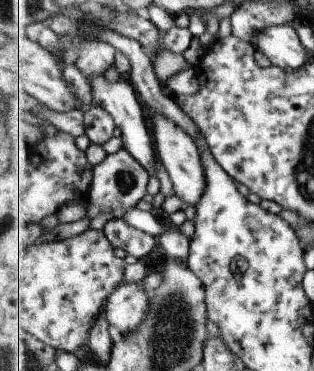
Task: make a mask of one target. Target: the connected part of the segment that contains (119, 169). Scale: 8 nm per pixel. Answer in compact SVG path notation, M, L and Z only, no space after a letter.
M122 148L114 154L107 155L105 159L94 166L92 190L89 190L89 202L100 208L120 208L129 211L133 209L140 200L144 200L148 192L148 170L128 152Z

